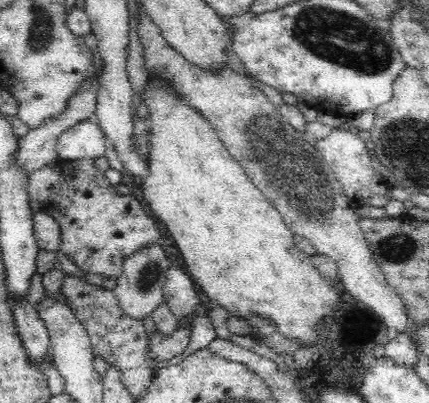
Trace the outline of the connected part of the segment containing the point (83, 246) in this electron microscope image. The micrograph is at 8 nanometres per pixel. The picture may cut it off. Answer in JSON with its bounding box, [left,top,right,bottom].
[26,159,162,278]

